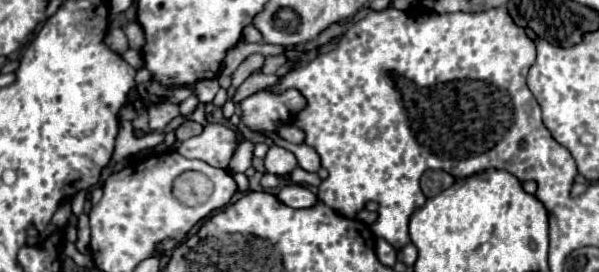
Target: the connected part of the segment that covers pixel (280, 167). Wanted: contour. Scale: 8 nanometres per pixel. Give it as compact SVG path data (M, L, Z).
M272 145L264 157L264 163L266 163L266 171L268 173L274 173L278 177L284 177L288 175L296 165L296 155L284 147L278 147L278 145Z

